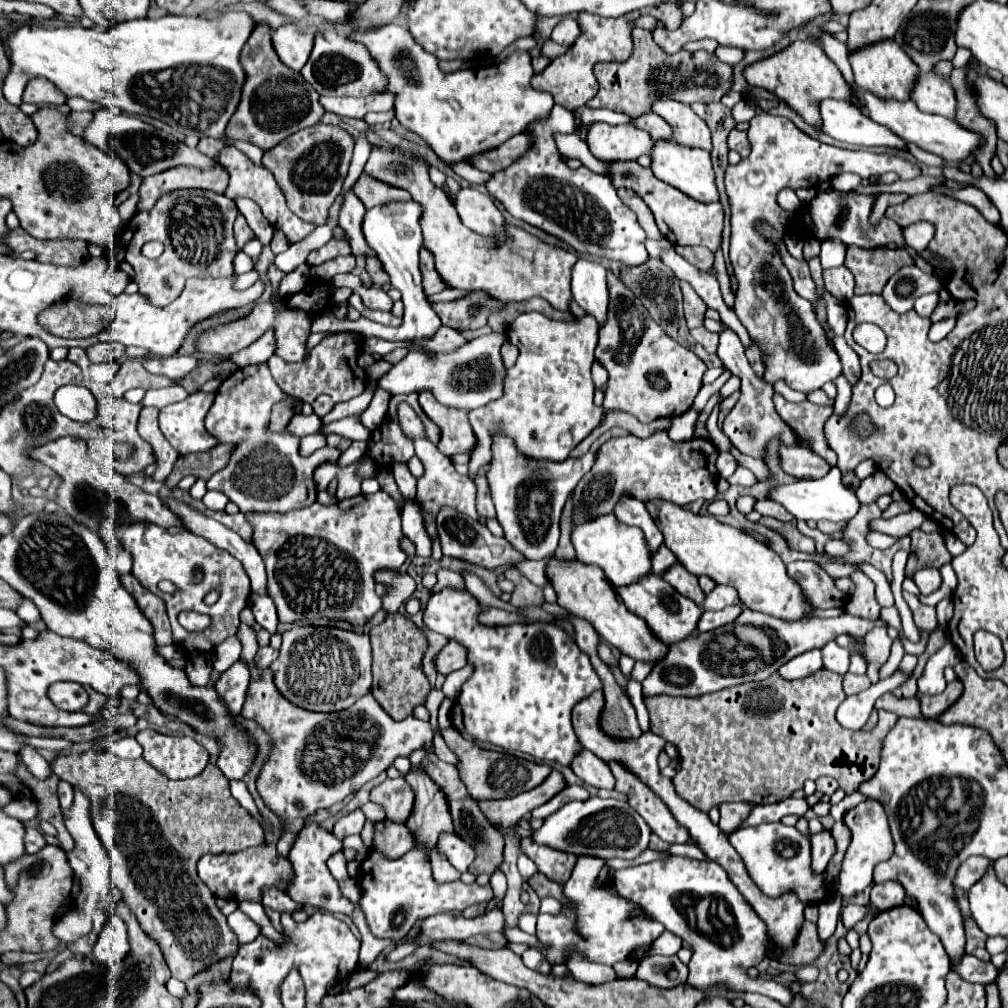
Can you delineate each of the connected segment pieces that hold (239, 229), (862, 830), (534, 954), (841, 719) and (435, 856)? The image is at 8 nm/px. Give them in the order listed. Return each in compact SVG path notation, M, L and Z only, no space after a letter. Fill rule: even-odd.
M242 213L236 217L236 223L234 223L234 237L236 237L236 243L238 243L240 249L244 247L244 243L246 243L250 237L254 237L254 233L252 233L252 229L248 229L248 223L244 221L244 215L242 215Z
M868 799L860 805L856 805L854 809L850 809L844 815L844 823L848 825L850 833L852 833L852 841L850 847L846 851L844 863L842 863L842 871L840 871L840 895L844 899L850 899L856 893L862 893L868 885L872 885L872 869L882 863L888 861L894 853L894 841L888 829L888 819L884 813L884 807L880 801Z
M534 947L526 949L524 955L522 955L522 959L524 959L524 965L526 965L526 967L532 967L532 969L536 969L536 971L540 971L540 973L550 973L550 971L552 971L552 965L548 965L548 963L544 961L544 955L542 955L540 951L536 951Z
M896 671L892 677L888 677L884 681L878 681L878 683L872 683L866 691L862 691L858 695L852 695L852 697L846 697L836 711L838 723L846 729L862 729L864 723L868 721L872 709L874 709L874 701L880 695L884 695L886 691L892 691L898 685L902 685L904 679L908 679L908 675Z
M432 849L432 871L434 871L434 879L438 883L460 879L460 871L456 871L452 865L448 865L448 861L444 861L444 857L440 857L440 853L436 853L436 849Z

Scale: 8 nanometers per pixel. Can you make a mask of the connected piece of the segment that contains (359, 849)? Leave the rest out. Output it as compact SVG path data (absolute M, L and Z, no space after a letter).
M351 835L343 840L343 850L354 849L358 854L365 855L364 859L367 857L368 849L364 847L363 841L360 835Z

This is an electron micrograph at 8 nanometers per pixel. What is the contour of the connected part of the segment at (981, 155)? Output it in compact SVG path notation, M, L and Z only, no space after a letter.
M954 69L950 75L950 83L956 93L956 123L964 125L966 129L980 133L984 137L984 145L972 155L976 161L980 161L984 173L992 179L994 171L990 167L990 159L996 153L996 127L978 113L978 109L974 105L974 97L966 85L966 71L964 69Z

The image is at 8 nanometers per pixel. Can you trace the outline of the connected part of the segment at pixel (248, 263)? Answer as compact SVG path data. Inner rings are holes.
M240 251L238 255L236 255L236 273L240 275L240 273L248 273L248 271L252 271L254 269L254 261L244 253L244 251Z

